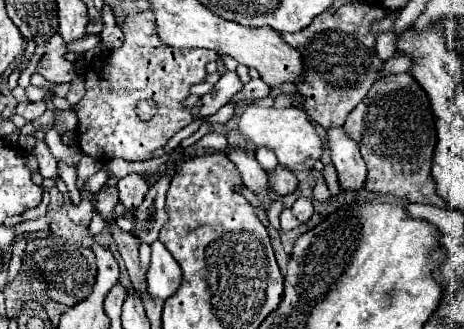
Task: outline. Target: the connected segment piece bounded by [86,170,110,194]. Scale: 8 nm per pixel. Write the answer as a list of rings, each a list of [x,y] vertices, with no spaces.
[[[100,170],[98,174],[94,174],[94,178],[90,178],[90,180],[86,182],[86,188],[88,188],[92,194],[96,194],[96,190],[100,190],[100,188],[108,182],[108,178],[110,178],[110,172],[108,172],[108,170]]]

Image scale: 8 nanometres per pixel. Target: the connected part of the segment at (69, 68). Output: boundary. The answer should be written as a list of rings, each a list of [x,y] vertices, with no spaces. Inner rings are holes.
[[[54,34],[54,38],[46,46],[46,54],[42,56],[40,64],[36,66],[36,72],[44,76],[50,84],[62,84],[62,82],[72,82],[76,72],[74,66],[66,60],[66,46],[60,34]]]

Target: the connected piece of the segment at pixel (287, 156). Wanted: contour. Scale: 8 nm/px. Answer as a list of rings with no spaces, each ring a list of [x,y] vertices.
[[[248,106],[238,122],[238,132],[244,134],[254,148],[268,146],[270,150],[276,152],[278,164],[286,166],[292,172],[302,172],[302,170],[312,170],[314,164],[322,158],[324,144],[322,138],[318,136],[314,124],[308,120],[308,114],[298,108],[258,108],[258,106]]]

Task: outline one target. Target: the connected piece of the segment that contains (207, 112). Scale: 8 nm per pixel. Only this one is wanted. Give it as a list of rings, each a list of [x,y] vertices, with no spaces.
[[[226,72],[216,84],[214,88],[204,94],[200,98],[202,106],[200,106],[200,112],[198,112],[198,118],[208,118],[212,114],[216,114],[224,104],[228,104],[228,100],[242,88],[242,82],[240,78],[236,76],[236,72]]]

